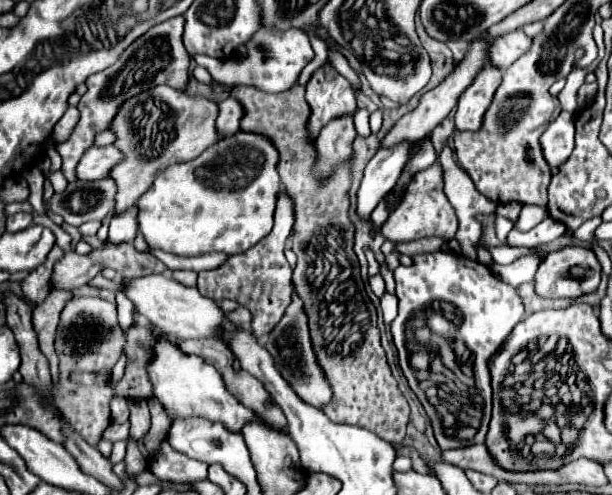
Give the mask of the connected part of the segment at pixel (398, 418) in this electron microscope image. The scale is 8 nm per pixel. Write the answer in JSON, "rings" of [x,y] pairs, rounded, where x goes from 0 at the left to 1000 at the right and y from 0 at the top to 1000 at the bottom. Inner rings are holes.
{"rings":[[[482,168],[475,180],[449,192],[430,188],[420,176],[387,172],[377,196],[397,212],[397,265],[423,265],[449,281],[449,297],[456,297],[459,309],[459,382],[482,402],[475,503],[485,515],[485,539],[479,543],[479,572],[502,620],[515,713],[521,717],[521,733],[528,733],[528,749],[541,758],[544,778],[544,806],[528,830],[544,855],[587,859],[606,867],[629,891],[655,895],[668,855],[668,818],[632,737],[616,661],[616,628],[596,592],[587,531],[577,511],[577,455],[567,438],[574,325],[554,337],[534,370],[515,370],[515,362],[508,362],[515,301],[498,277],[505,216],[495,172]]]}

